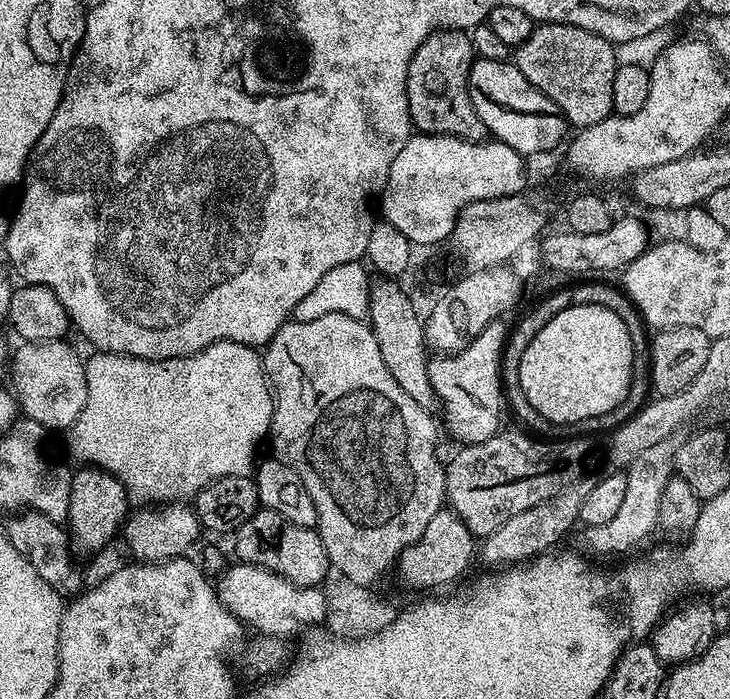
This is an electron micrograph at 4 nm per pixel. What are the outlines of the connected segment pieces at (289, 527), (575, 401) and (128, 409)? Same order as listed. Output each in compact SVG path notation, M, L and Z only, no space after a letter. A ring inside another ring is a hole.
M263 506L234 533L236 539L235 559L242 564L253 564L259 568L270 570L290 582L303 588L315 588L323 585L323 580L330 573L326 546L322 546L322 538L316 528L294 526L294 522L286 522L282 514Z
M575 304L562 310L562 314L554 314L554 318L550 318L550 322L534 334L534 342L530 342L530 346L526 346L520 355L522 394L526 394L536 413L552 424L583 425L586 418L614 410L628 399L633 375L634 353L626 322L622 322L614 310L606 310L606 306Z
M219 340L206 346L200 352L195 352L182 358L169 360L143 360L133 356L119 356L117 352L93 351L92 357L87 357L84 373L86 374L86 406L82 406L82 414L67 429L68 452L81 465L102 468L122 482L129 497L133 501L141 500L144 506L153 502L188 502L198 495L207 484L218 478L227 476L247 476L257 463L256 447L260 439L269 435L272 426L272 390L268 387L268 378L264 374L264 362L261 353L248 344L239 344L229 340Z

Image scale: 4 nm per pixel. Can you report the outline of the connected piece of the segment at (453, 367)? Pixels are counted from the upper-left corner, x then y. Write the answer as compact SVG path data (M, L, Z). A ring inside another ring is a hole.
M503 319L493 320L480 334L463 348L461 352L440 354L428 361L430 386L434 386L439 407L444 407L444 420L452 431L452 436L460 440L461 445L486 442L486 438L497 435L501 431L500 400L502 404L502 381L500 378L500 357L504 355L506 324Z

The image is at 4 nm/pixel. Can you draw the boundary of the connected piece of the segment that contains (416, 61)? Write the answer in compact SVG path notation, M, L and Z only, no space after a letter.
M442 28L431 34L418 46L408 67L408 105L413 129L420 134L443 134L463 140L483 141L484 123L478 118L468 93L468 75L472 69L474 53L472 37L467 31Z

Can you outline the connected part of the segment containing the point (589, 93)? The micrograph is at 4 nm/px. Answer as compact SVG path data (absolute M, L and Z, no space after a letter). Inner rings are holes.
M541 24L514 50L519 72L550 102L554 102L573 129L589 128L613 115L617 49L611 40L569 24Z

